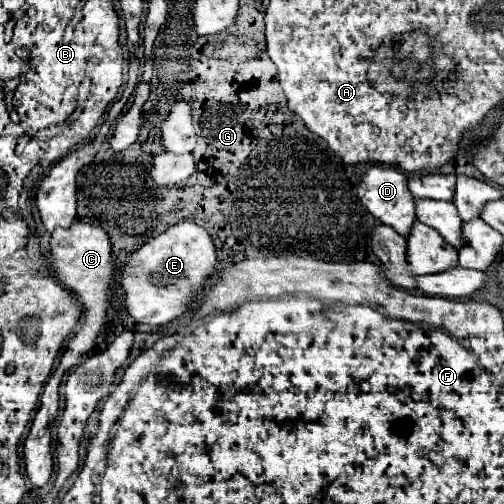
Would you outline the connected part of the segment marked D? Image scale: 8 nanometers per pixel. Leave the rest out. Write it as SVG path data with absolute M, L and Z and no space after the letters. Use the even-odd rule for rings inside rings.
M372 166L360 180L358 196L374 218L392 226L404 238L410 234L412 224L416 220L416 202L414 202L414 196L410 194L410 190L408 190L408 178L402 172L398 172L396 168Z

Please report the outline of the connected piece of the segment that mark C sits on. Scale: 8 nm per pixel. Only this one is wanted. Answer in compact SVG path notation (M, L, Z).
M74 222L70 228L56 228L50 238L52 248L52 266L58 272L58 280L64 282L66 288L74 290L84 304L84 326L74 334L67 349L78 354L89 354L96 350L96 338L100 328L106 322L108 294L114 278L114 262L112 262L112 242L106 230L98 224Z

